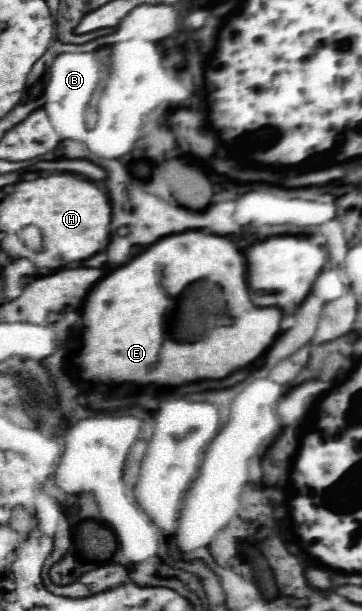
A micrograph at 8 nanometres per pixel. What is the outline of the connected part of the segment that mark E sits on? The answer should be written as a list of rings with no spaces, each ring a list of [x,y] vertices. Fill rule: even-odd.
[[[187,230],[187,232],[181,232],[181,234],[171,234],[171,236],[165,236],[165,238],[157,240],[157,242],[155,242],[155,244],[151,244],[147,250],[143,250],[139,256],[135,256],[135,258],[133,258],[133,260],[129,260],[127,264],[123,264],[123,266],[115,268],[115,270],[113,270],[113,272],[109,272],[109,274],[107,274],[103,280],[99,280],[99,284],[95,284],[95,288],[89,292],[89,296],[87,296],[87,300],[85,300],[85,306],[83,306],[83,324],[85,324],[85,328],[83,328],[83,348],[81,348],[81,350],[79,350],[79,354],[75,356],[75,362],[77,362],[77,366],[81,368],[81,378],[83,378],[83,380],[87,380],[87,382],[97,382],[97,384],[111,384],[111,382],[133,382],[133,384],[139,384],[139,386],[147,386],[147,384],[151,384],[151,386],[181,386],[181,384],[189,384],[189,382],[195,382],[195,380],[219,380],[219,378],[225,378],[225,376],[229,376],[231,372],[235,372],[235,370],[239,370],[239,368],[245,368],[247,364],[251,364],[251,362],[255,362],[259,356],[263,356],[263,354],[267,352],[267,348],[273,344],[275,336],[279,334],[279,324],[281,324],[281,318],[283,318],[283,310],[278,307],[256,307],[255,310],[255,304],[251,302],[251,298],[249,298],[249,292],[247,292],[247,260],[245,260],[245,254],[243,254],[243,250],[239,250],[239,248],[235,246],[235,242],[231,242],[227,236],[217,236],[217,234],[209,234],[209,232],[203,232],[203,230]],[[201,278],[207,278],[207,280],[217,280],[217,284],[223,284],[223,292],[227,292],[227,304],[231,304],[231,314],[233,314],[235,318],[245,318],[249,312],[254,312],[254,317],[246,317],[244,320],[242,320],[242,325],[237,321],[234,324],[219,327],[218,330],[215,330],[215,338],[206,338],[206,340],[199,340],[192,343],[177,342],[177,340],[174,341],[172,338],[165,335],[167,334],[167,331],[165,331],[165,324],[163,324],[163,321],[165,321],[165,316],[167,316],[167,313],[170,313],[171,310],[173,310],[173,304],[175,304],[179,296],[182,296],[184,290],[191,284],[191,282],[201,280]]]

